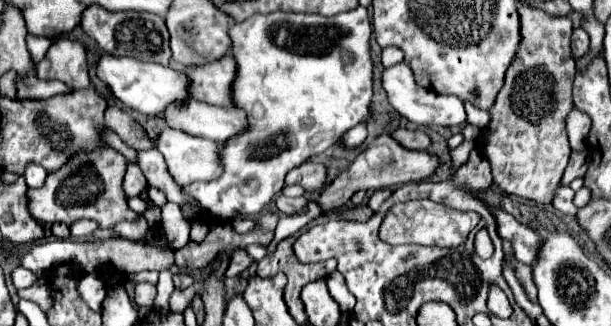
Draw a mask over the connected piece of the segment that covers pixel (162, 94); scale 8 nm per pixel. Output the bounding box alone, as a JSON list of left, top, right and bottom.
[96,53,188,115]

